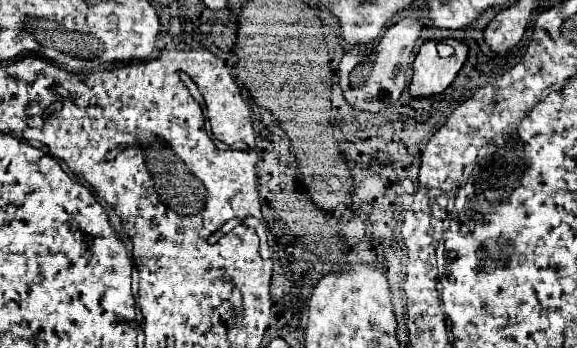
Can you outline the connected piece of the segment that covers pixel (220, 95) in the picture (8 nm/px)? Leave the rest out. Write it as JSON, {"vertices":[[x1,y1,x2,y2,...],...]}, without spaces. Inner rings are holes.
{"vertices":[[191,50,191,52,179,52,177,56,177,70,185,72,201,90,205,98,207,118,211,122,211,132,215,140,221,140,223,144,235,144,245,142,251,150,255,148,255,131,251,118,249,118,249,104,241,96,241,88,237,86,235,78,229,74,227,64,211,54,209,50]]}

